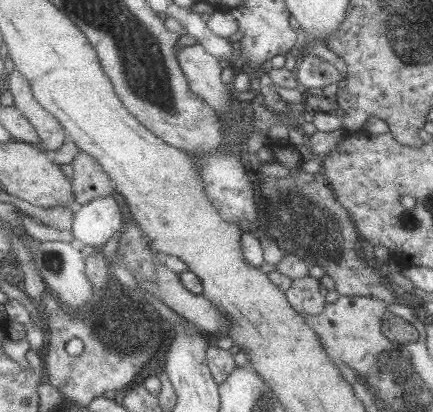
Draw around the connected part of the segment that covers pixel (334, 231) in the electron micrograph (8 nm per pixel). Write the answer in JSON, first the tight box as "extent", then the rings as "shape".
{"extent":[253,140,397,303],"shape":[[[270,140],[267,142],[273,155],[272,162],[277,162],[279,165],[287,168],[289,174],[283,178],[273,178],[273,176],[257,175],[257,189],[253,194],[255,199],[255,208],[257,208],[257,224],[258,229],[264,231],[270,237],[280,250],[286,254],[295,254],[296,257],[306,258],[305,262],[310,265],[320,266],[324,274],[333,279],[334,290],[339,296],[365,296],[381,300],[385,303],[393,303],[396,301],[397,293],[392,293],[391,290],[383,287],[376,273],[368,267],[365,262],[356,255],[353,246],[357,240],[357,230],[352,221],[351,214],[347,212],[335,200],[331,184],[321,172],[311,174],[305,172],[300,165],[303,163],[300,155],[297,153],[296,146],[291,145],[291,142],[282,140]]]}

